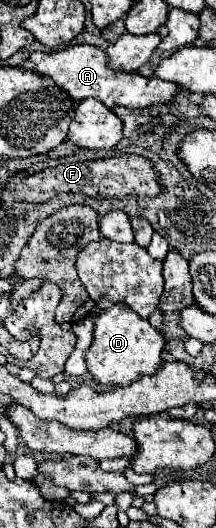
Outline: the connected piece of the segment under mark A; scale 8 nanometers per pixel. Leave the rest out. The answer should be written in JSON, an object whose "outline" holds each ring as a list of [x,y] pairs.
{"outline":[[[68,46],[56,52],[32,52],[30,58],[22,64],[26,70],[34,70],[38,74],[50,76],[60,88],[64,88],[74,100],[96,98],[104,102],[108,108],[126,106],[126,108],[150,108],[154,104],[172,102],[180,92],[180,86],[174,82],[166,82],[160,78],[146,78],[138,72],[114,70],[108,66],[108,56],[104,50],[96,46]]]}

